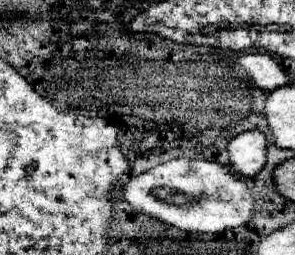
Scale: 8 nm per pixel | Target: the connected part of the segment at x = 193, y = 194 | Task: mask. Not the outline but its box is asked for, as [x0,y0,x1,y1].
[124,160,254,232]

